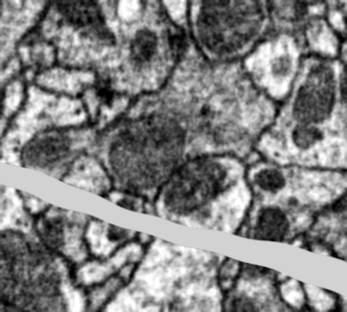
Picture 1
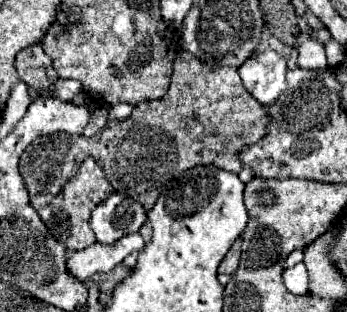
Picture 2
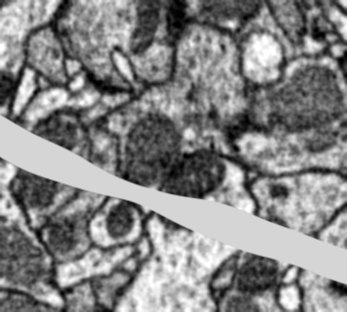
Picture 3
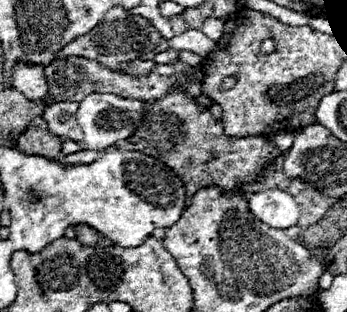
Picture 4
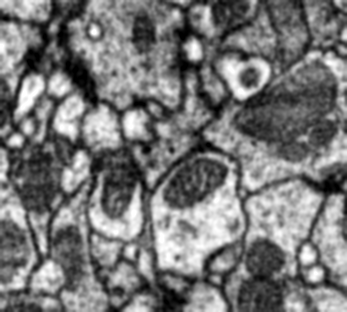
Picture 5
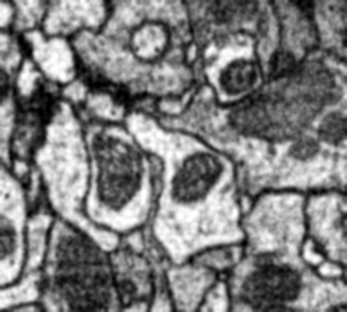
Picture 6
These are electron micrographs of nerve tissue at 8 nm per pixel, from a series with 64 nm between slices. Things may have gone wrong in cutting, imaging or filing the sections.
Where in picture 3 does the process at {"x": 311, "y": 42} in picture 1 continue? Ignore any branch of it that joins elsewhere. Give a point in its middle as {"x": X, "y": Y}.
{"x": 313, "y": 46}

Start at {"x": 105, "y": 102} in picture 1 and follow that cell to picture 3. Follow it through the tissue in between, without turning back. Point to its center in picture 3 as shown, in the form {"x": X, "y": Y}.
{"x": 124, "y": 67}

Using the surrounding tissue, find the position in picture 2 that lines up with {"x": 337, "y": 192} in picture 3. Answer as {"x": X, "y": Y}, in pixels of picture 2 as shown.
{"x": 323, "y": 201}

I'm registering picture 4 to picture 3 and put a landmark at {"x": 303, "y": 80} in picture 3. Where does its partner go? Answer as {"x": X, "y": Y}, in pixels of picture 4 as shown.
{"x": 276, "y": 255}

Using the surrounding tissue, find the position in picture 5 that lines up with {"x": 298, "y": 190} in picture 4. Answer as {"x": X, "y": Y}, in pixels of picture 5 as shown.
{"x": 243, "y": 48}

